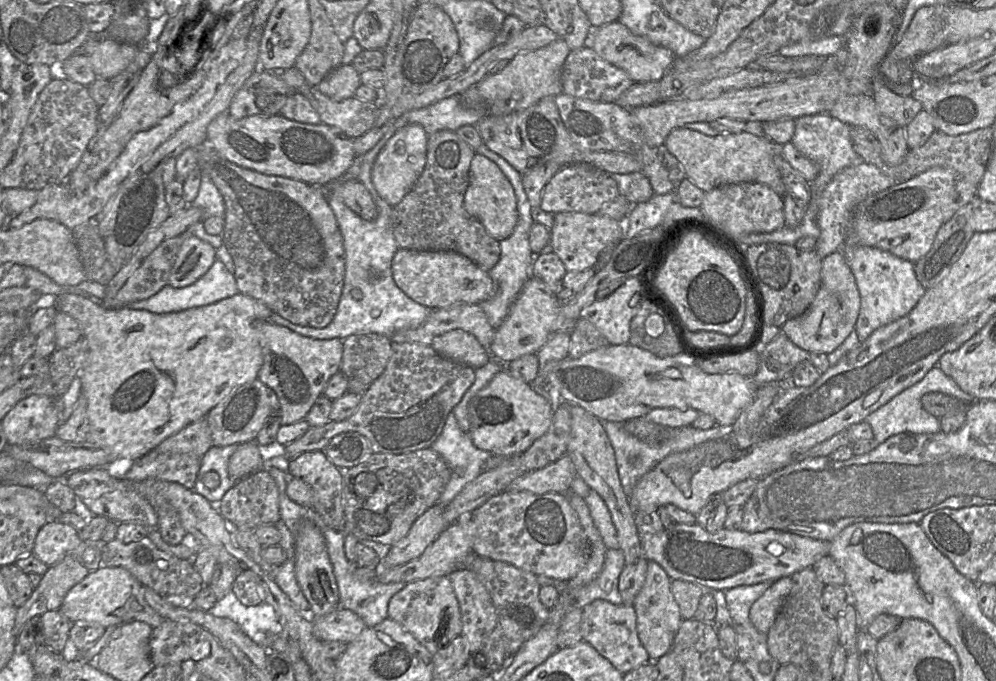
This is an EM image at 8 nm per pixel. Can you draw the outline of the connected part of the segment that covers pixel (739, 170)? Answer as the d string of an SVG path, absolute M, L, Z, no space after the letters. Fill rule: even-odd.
M682 127L669 133L662 150L677 159L685 176L703 192L727 184L755 182L767 185L783 197L785 186L773 160L773 145L769 139L745 131L706 136Z

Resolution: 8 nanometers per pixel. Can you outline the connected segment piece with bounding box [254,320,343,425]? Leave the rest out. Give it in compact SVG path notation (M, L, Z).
M256 320L254 329L258 333L263 357L258 379L276 393L281 424L291 425L304 420L316 399L323 395L328 380L341 369L343 340L304 337L270 320Z

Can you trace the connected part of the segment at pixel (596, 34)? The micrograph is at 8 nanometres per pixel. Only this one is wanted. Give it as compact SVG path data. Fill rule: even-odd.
M619 21L593 29L589 45L600 58L623 70L633 82L659 80L676 58L670 49L656 46L645 38L634 35Z

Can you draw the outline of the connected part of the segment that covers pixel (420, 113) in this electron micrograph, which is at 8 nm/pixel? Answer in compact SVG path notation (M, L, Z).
M453 95L427 107L409 111L400 116L390 127L396 128L396 130L376 150L373 156L372 165L386 142L404 126L419 124L429 136L440 130L455 132L455 130L465 125L475 126L485 115L487 115L485 107L475 109L463 107L460 103L459 95Z

